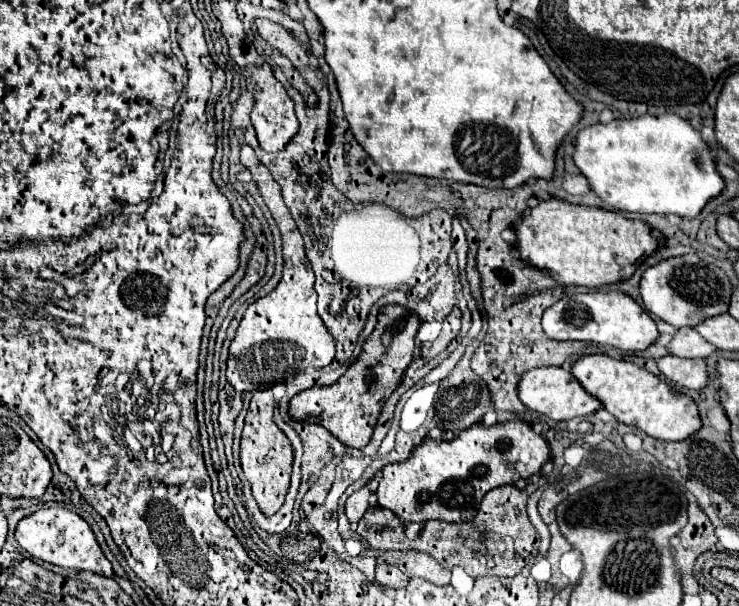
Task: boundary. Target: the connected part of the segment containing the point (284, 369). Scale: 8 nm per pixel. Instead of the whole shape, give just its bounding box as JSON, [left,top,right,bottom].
[228,146,336,392]

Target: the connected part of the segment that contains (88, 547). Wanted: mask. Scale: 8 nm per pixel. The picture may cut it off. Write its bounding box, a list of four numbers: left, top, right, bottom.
[16,508,114,576]

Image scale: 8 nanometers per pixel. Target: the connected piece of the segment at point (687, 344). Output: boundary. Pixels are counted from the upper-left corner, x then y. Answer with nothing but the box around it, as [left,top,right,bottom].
[668,328,716,358]

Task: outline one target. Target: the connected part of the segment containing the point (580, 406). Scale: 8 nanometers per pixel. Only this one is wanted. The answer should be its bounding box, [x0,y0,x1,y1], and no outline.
[518,366,602,420]

